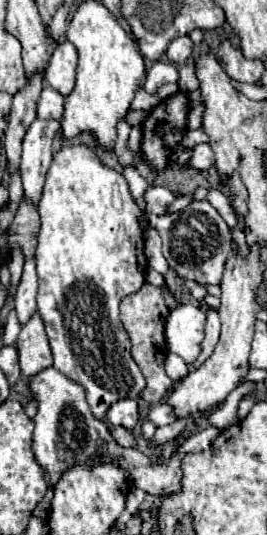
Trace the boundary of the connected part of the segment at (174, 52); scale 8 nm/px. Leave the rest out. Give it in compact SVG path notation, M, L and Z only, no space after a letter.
M182 36L178 40L174 40L170 46L168 46L168 58L170 62L176 62L176 64L182 64L188 60L188 56L192 54L192 48L194 48L194 42L190 40L190 36Z

